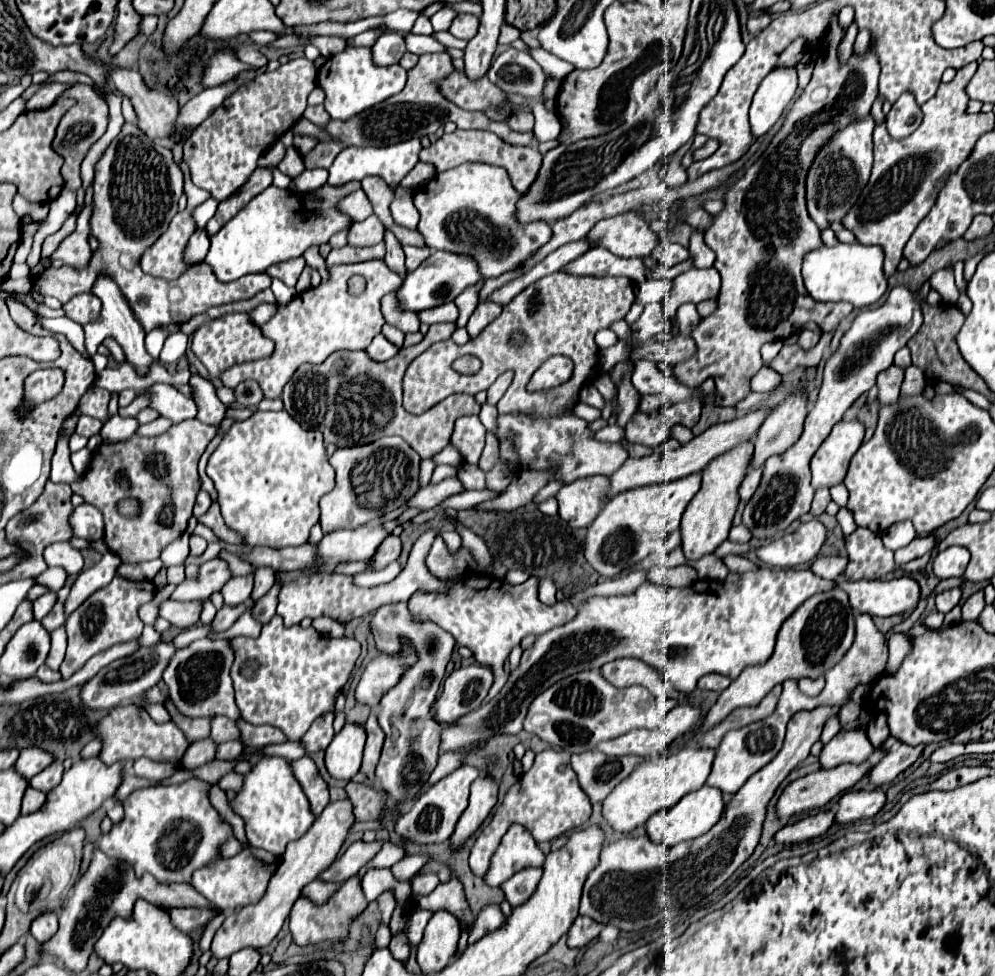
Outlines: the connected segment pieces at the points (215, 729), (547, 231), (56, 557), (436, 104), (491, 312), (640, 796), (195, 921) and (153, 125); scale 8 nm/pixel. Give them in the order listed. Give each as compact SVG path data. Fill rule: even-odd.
M225 716L211 718L211 738L215 742L227 742L227 740L241 740L241 732L237 724Z
M469 162L437 174L425 186L415 190L413 202L421 212L417 230L423 234L425 244L435 250L471 254L479 262L483 278L499 276L519 266L551 238L551 226L547 222L533 222L527 226L515 222L513 214L517 200L519 192L511 186L507 170L483 162Z
M55 542L47 546L43 558L49 566L63 566L67 574L79 574L83 570L83 556L69 542Z
M447 52L419 56L417 66L409 70L409 80L399 94L379 102L379 106L373 106L371 110L363 110L363 114L357 114L355 118L349 118L345 122L331 120L325 130L333 134L335 138L339 138L341 142L319 142L309 154L305 154L305 168L319 168L319 166L329 168L331 162L335 160L335 154L347 146L389 146L389 144L403 142L409 138L423 138L427 134L433 134L439 126L443 126L449 120L453 120L457 128L465 128L465 130L467 128L491 130L501 140L515 144L515 146L529 146L533 142L535 138L533 132L513 132L505 122L491 122L489 118L483 118L483 112L459 110L459 106L455 106L453 102L447 102L443 94L435 90L435 82L439 82L439 78L447 78L451 70L455 68Z
M489 300L481 302L481 304L475 308L475 312L471 314L469 322L467 322L467 332L469 332L469 336L475 338L487 324L491 324L491 322L501 314L501 310L503 310L503 306L497 306L495 302L489 302Z
M685 746L675 754L659 756L655 760L641 762L629 778L625 778L609 796L603 800L603 818L607 824L619 832L629 832L645 824L655 812L675 806L685 794L699 790L707 774L711 772L711 762L715 760L715 750L699 750Z
M165 908L169 912L171 922L181 930L181 932L193 932L195 928L203 926L209 922L213 916L211 910L197 910L197 908Z
M115 66L109 78L113 86L133 102L139 116L139 128L149 138L167 138L173 132L175 118L179 114L175 98L157 90L149 90L143 84L141 74L129 68Z

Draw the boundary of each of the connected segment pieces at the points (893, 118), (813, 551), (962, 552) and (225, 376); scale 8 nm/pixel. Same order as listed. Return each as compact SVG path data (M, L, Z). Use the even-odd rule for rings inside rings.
M901 94L901 98L893 104L891 112L887 114L887 130L891 134L891 138L901 140L907 138L915 132L915 128L921 124L923 114L921 108L917 106L913 94Z
M817 518L799 526L797 532L787 534L767 546L755 550L761 562L777 568L795 568L815 560L827 536L827 528Z
M949 546L947 550L941 550L935 558L933 558L933 572L937 578L961 578L963 570L967 568L971 554L967 548L961 546Z
M383 260L333 266L329 272L329 282L321 282L317 288L309 288L307 292L297 294L289 304L279 306L277 314L261 326L263 334L275 342L275 352L271 358L229 368L221 374L225 386L235 388L239 382L251 378L259 382L265 398L281 398L285 382L289 382L301 364L319 364L335 350L365 350L371 344L371 340L381 332L381 326L385 324L385 318L381 314L381 298L393 290L399 290L403 276L393 274L393 270ZM353 274L363 274L367 280L367 288L359 296L347 292L347 280Z

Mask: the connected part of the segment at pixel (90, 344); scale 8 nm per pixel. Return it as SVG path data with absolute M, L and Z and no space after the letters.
M99 278L99 280L95 282L95 286L93 286L93 290L91 290L91 292L93 292L95 296L99 296L99 298L101 298L101 302L103 302L103 310L101 310L99 320L89 322L89 324L85 324L85 326L83 326L85 333L84 343L88 354L90 356L95 355L99 345L102 344L104 339L113 336L113 338L121 344L121 348L125 350L127 360L135 366L137 373L139 375L147 374L154 360L145 349L144 340L146 333L144 329L141 328L141 324L139 324L137 320L131 320L131 318L135 318L135 316L133 316L133 312L131 312L129 304L127 304L125 296L119 292L117 284L115 284L113 280L109 280L109 278Z

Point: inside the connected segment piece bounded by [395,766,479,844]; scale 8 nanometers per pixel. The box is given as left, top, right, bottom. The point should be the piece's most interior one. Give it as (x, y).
(432, 819)

